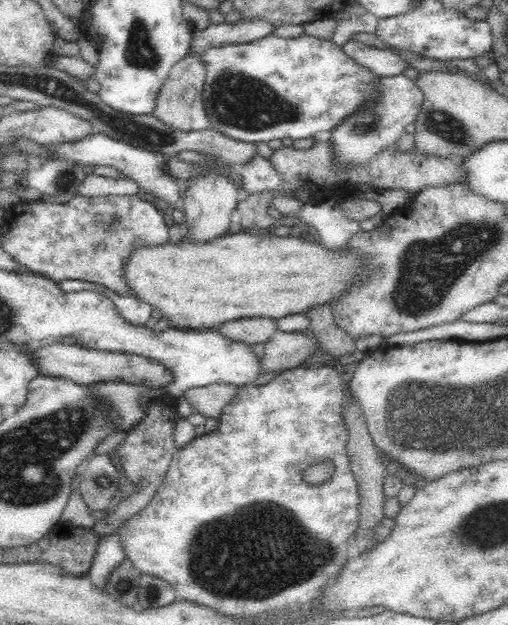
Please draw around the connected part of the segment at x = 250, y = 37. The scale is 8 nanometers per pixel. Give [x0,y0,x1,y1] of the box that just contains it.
[188,20,276,57]

